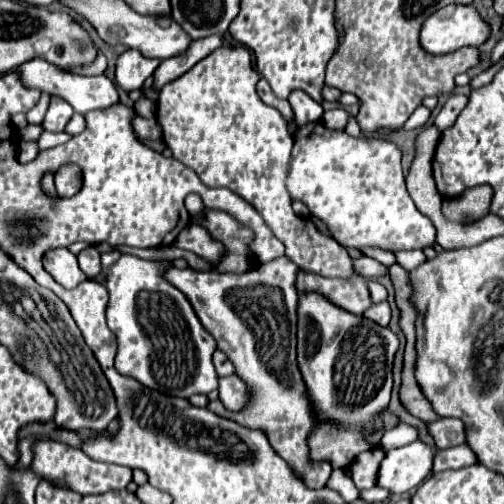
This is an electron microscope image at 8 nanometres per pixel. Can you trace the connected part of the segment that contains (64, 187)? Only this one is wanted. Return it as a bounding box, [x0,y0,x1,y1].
[55,166,81,196]

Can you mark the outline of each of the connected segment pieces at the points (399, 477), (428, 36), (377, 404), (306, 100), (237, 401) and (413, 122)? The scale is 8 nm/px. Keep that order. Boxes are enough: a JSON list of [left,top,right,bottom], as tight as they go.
[[377,440,437,494],[421,4,491,54],[297,292,399,468],[289,90,323,124],[219,374,247,410],[404,105,431,130]]

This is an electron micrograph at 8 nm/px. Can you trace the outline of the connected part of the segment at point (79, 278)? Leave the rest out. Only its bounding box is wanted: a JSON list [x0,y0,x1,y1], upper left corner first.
[45,248,87,290]

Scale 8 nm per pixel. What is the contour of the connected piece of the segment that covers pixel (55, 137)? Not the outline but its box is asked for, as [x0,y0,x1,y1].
[37,132,71,150]

